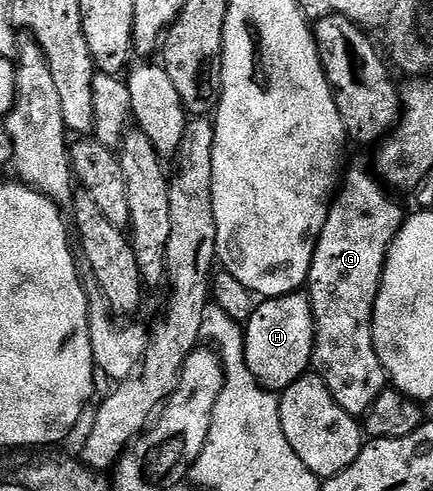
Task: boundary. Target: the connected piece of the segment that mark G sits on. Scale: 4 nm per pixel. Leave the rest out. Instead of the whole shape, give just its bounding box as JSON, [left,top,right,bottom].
[308,167,404,417]

